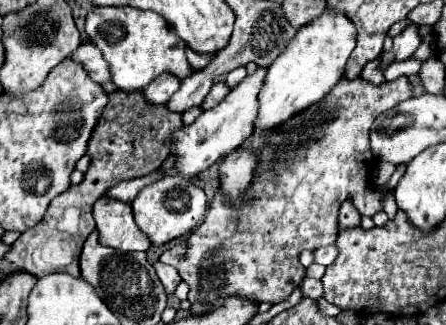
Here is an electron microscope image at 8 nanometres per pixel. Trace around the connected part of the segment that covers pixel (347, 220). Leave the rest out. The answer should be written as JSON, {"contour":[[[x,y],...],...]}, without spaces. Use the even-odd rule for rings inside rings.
{"contour":[[[345,199],[341,203],[341,213],[339,213],[341,227],[355,227],[355,225],[359,225],[359,219],[361,219],[361,215],[355,209],[355,205],[351,203],[351,199]]]}

